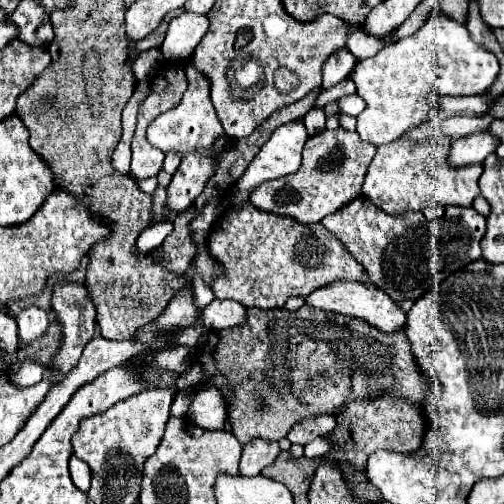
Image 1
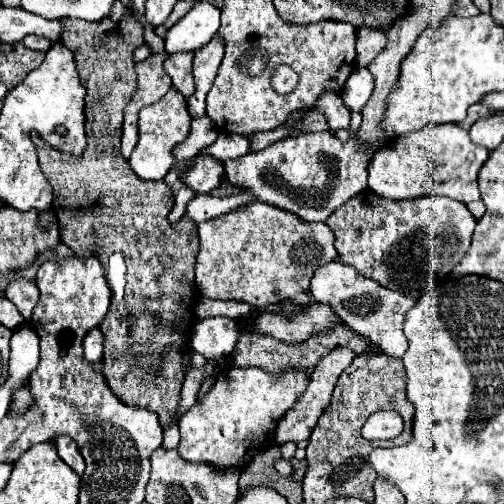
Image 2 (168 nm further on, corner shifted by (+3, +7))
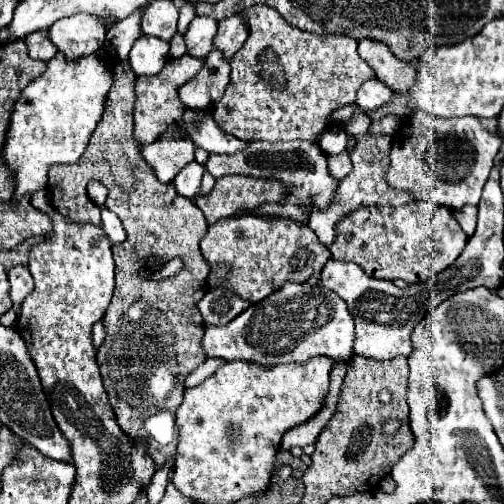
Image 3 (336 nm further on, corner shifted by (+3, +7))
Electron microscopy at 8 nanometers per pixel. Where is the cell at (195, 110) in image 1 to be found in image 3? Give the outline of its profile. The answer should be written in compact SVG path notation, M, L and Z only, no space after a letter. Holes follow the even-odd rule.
M230 16L220 20L218 24L218 34L216 34L216 48L228 56L228 60L242 48L244 40L248 38L248 26L244 16Z

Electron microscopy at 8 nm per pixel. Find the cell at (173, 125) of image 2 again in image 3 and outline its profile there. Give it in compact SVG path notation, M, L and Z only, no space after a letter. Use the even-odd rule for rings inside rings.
M176 124L168 126L156 142L142 148L144 160L156 170L160 182L172 182L186 164L194 162L194 144L190 140L176 140L172 136L174 130Z

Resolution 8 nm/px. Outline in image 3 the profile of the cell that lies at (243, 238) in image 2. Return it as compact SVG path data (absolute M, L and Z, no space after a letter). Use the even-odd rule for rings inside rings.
M252 214L216 222L208 228L200 248L208 264L230 264L232 276L224 288L234 290L240 298L250 302L260 302L288 280L306 282L332 258L330 250L320 244L306 222L300 224L290 218L262 218Z

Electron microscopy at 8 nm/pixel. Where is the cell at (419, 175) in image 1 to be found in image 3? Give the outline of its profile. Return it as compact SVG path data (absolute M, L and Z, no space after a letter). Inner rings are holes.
M416 112L392 138L386 178L394 188L410 192L416 200L432 200L452 210L466 204L476 206L500 146L502 136L482 128L474 116L440 120L438 116L428 116L428 112Z

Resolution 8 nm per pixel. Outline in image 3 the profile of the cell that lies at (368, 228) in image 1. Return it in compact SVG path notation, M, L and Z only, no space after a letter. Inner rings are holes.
M412 202L406 206L368 206L352 212L346 220L338 224L338 238L330 246L332 258L340 262L354 262L358 264L368 276L372 278L384 278L384 280L396 280L402 278L408 284L416 284L422 280L428 280L442 270L446 270L464 250L466 246L466 234L462 232L460 224L454 220L452 210L446 206L428 208L426 202Z

